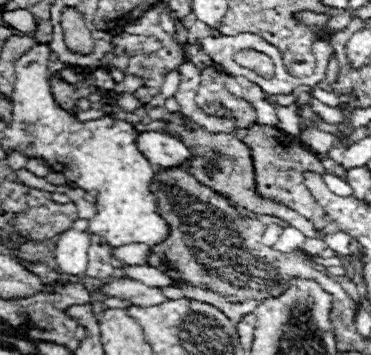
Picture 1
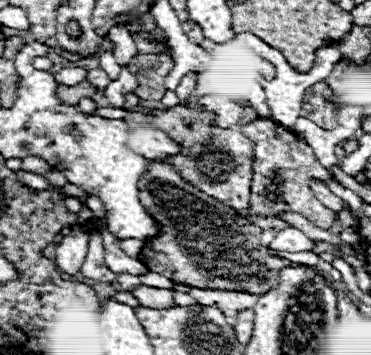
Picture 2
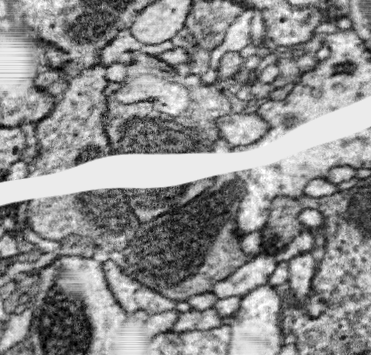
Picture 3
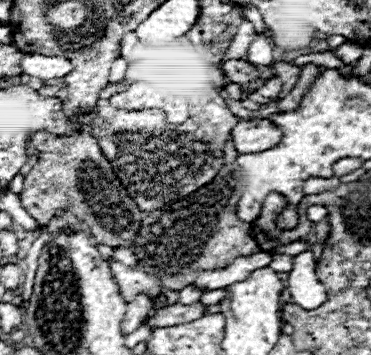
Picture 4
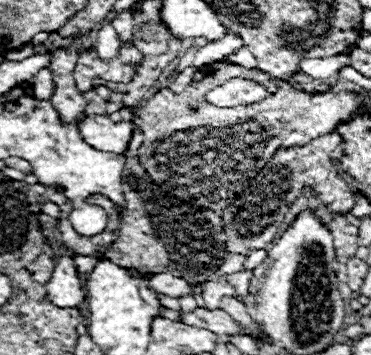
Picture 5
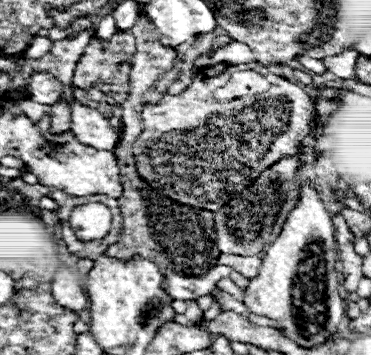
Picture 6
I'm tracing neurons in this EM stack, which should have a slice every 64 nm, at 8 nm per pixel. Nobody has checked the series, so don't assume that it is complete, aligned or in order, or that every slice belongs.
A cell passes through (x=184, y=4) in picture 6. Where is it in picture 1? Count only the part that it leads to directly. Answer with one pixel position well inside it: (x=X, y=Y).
(x=211, y=8)

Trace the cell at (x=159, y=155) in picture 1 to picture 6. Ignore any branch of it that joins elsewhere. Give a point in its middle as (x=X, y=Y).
(x=92, y=129)

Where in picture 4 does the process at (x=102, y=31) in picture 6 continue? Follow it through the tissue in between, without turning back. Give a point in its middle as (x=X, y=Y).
(x=260, y=52)

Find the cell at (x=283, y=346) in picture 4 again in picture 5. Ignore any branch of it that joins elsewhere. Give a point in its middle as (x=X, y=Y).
(x=87, y=349)

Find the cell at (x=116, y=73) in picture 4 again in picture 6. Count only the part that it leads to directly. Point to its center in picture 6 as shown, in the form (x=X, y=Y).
(x=238, y=53)

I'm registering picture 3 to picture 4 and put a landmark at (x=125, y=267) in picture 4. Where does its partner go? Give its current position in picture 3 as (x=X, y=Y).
(x=127, y=276)

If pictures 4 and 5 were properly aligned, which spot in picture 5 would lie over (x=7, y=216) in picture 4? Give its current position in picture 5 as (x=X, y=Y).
(x=363, y=216)

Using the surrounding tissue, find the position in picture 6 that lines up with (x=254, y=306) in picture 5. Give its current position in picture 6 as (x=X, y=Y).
(x=254, y=306)

